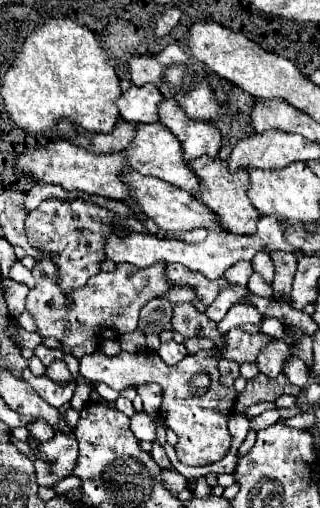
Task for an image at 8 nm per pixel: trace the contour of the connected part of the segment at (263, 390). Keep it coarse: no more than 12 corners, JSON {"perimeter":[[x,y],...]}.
{"perimeter":[[260,372],[238,394],[234,412],[258,402],[274,402],[282,394],[300,396],[284,374],[268,378]]}

